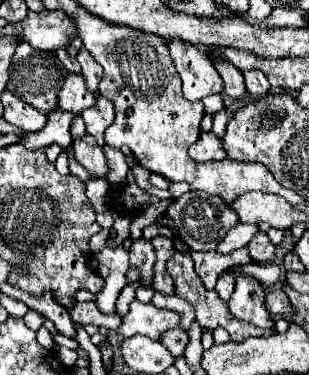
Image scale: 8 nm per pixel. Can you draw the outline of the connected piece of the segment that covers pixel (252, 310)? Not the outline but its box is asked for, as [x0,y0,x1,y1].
[228,276,274,328]

